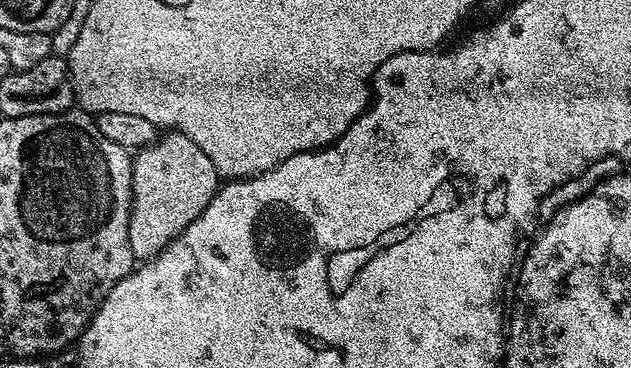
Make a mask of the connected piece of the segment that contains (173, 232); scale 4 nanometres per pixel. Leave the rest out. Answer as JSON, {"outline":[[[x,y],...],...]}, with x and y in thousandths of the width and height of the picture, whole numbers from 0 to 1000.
{"outline":[[[269,353],[242,391],[220,402],[209,435],[212,538],[206,563],[203,658],[214,709],[242,707],[320,582],[345,524],[349,481],[336,429],[292,364]]]}

